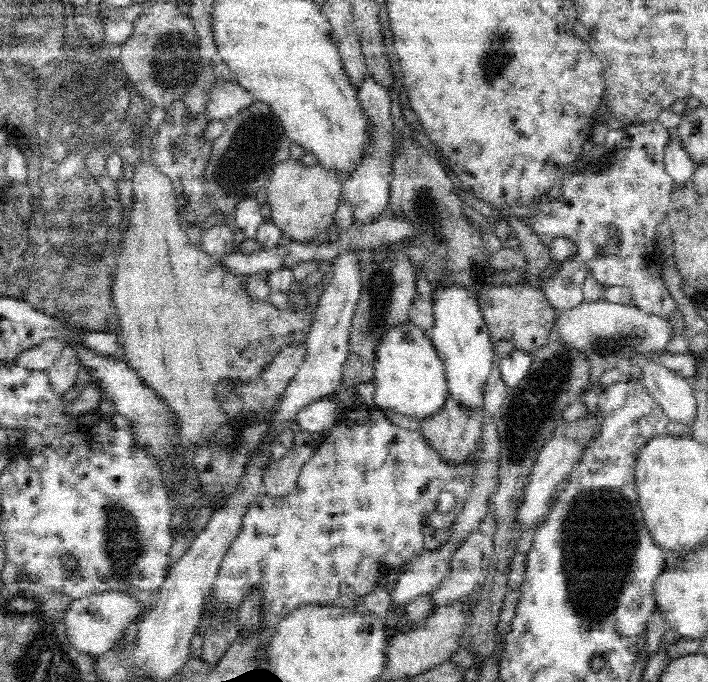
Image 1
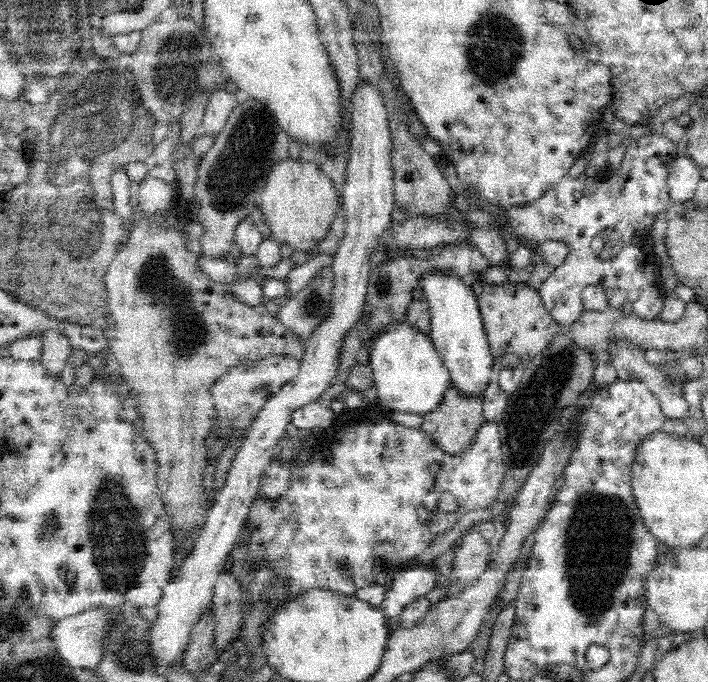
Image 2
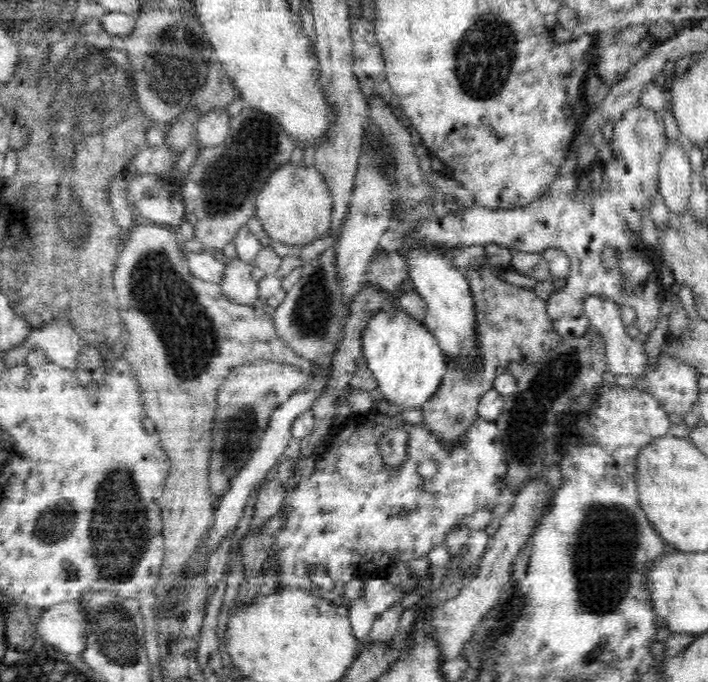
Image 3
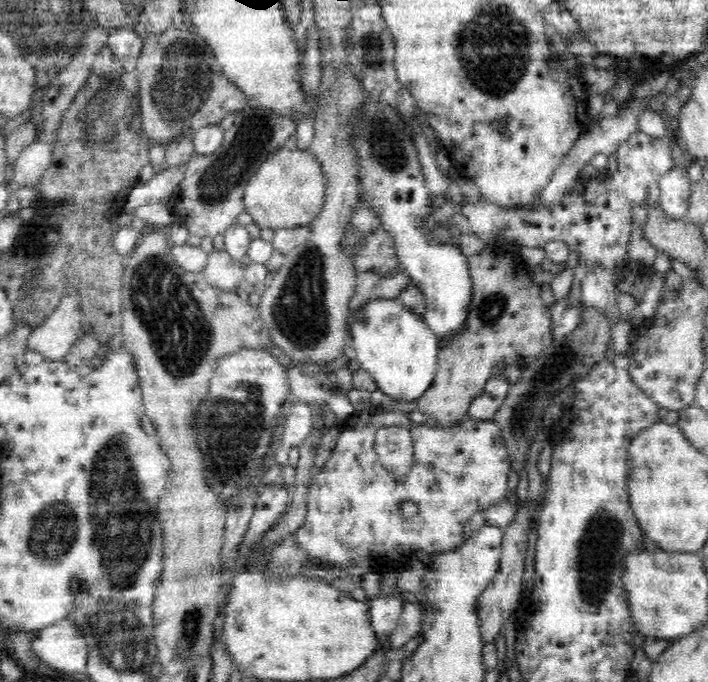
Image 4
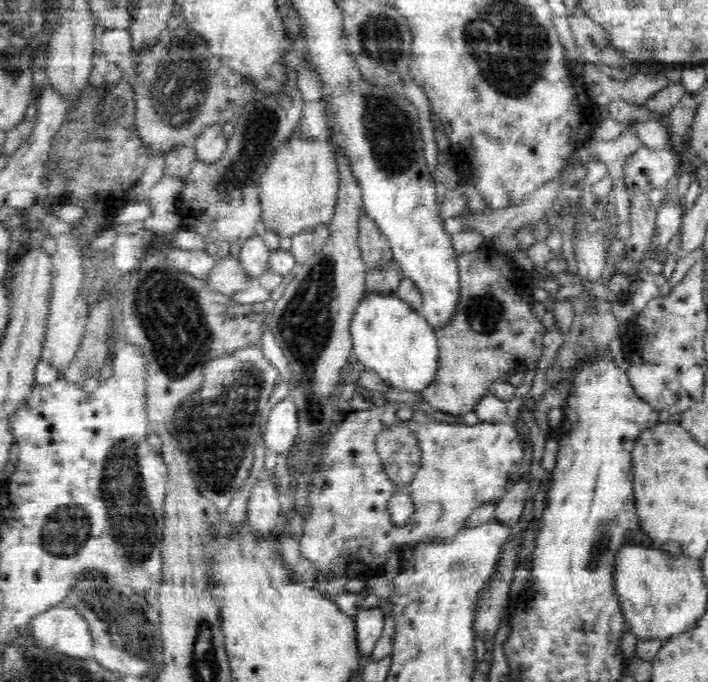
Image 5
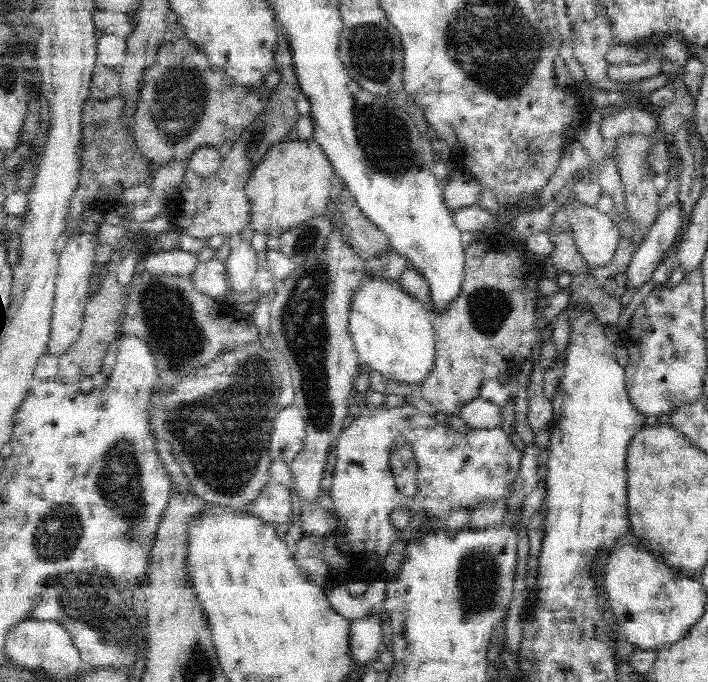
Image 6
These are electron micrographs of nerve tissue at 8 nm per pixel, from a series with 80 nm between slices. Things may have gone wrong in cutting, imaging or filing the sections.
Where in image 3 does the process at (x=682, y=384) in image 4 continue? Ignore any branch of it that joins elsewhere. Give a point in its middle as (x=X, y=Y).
(x=674, y=384)

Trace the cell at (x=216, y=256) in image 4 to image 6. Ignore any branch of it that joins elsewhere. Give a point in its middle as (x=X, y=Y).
(x=213, y=278)

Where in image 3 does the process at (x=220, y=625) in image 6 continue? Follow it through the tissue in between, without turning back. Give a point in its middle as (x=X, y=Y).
(x=295, y=640)

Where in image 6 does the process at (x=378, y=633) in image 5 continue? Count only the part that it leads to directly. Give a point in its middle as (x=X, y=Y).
(x=368, y=631)

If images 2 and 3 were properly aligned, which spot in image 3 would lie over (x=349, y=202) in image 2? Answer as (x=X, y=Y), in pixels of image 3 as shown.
(x=349, y=208)

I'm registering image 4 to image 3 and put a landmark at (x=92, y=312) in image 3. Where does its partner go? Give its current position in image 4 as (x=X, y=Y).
(x=94, y=312)

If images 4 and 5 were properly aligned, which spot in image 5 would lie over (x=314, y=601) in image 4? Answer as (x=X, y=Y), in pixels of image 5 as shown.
(x=314, y=617)

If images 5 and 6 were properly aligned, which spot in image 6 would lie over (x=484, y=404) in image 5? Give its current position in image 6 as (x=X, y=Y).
(x=480, y=405)

